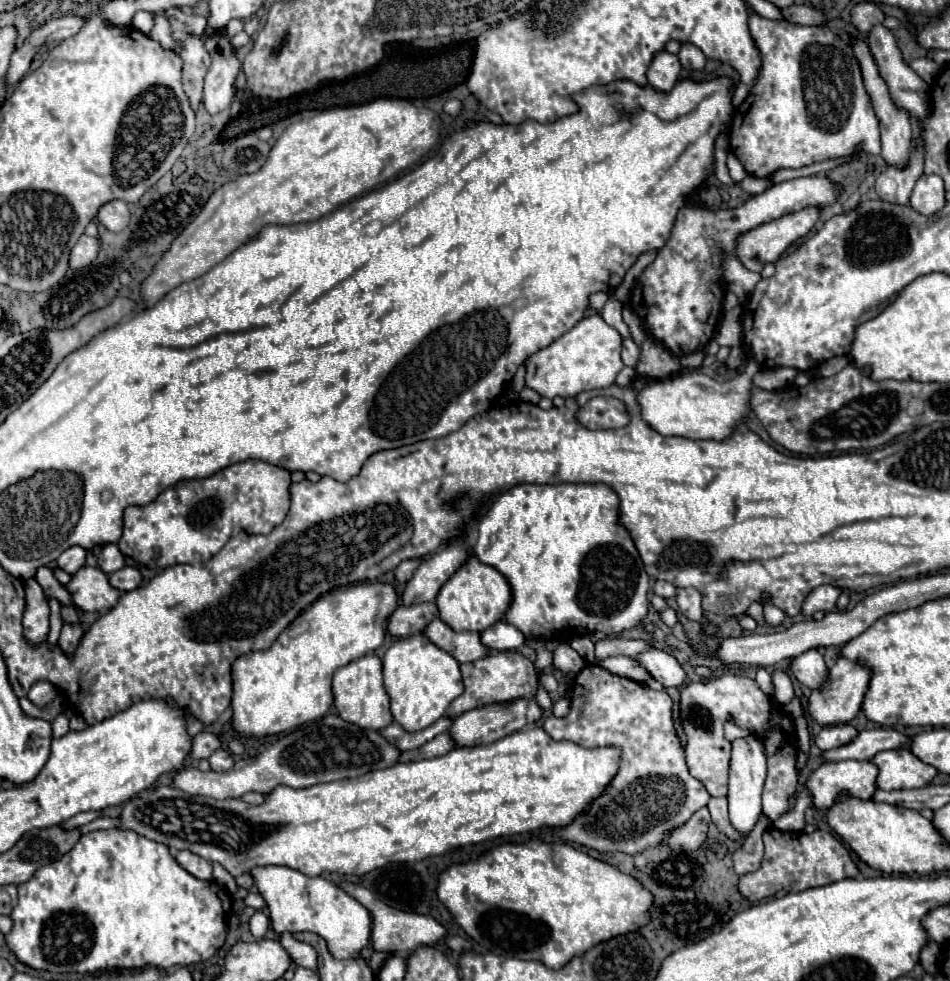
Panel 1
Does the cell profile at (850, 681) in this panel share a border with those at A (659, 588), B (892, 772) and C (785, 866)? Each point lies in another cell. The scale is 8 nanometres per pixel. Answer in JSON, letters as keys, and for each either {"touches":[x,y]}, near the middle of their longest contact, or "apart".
{"A":"apart","B":"apart","C":"apart"}

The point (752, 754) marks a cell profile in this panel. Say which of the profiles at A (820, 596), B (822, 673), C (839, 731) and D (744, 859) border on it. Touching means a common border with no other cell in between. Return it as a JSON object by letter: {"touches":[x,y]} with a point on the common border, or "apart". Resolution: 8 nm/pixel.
{"A":"apart","B":"apart","C":"apart","D":{"touches":[755,825]}}

